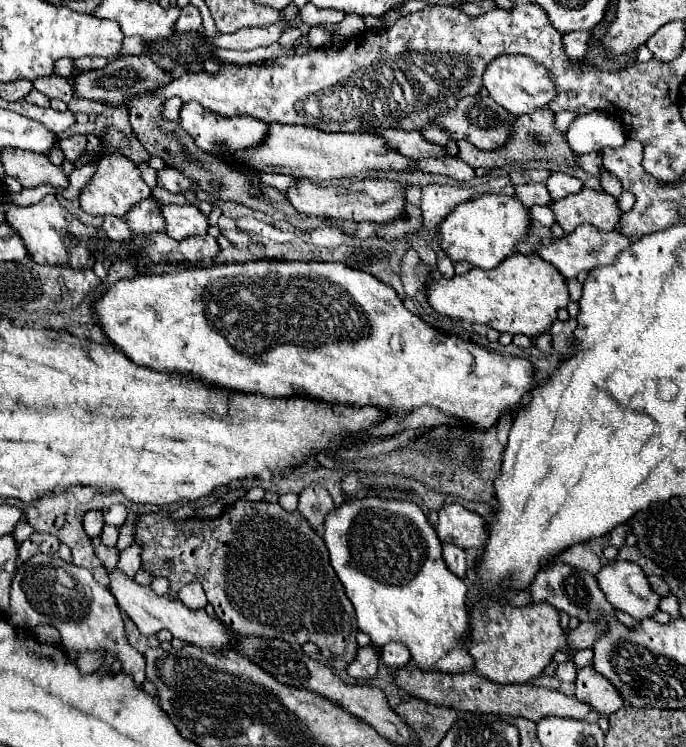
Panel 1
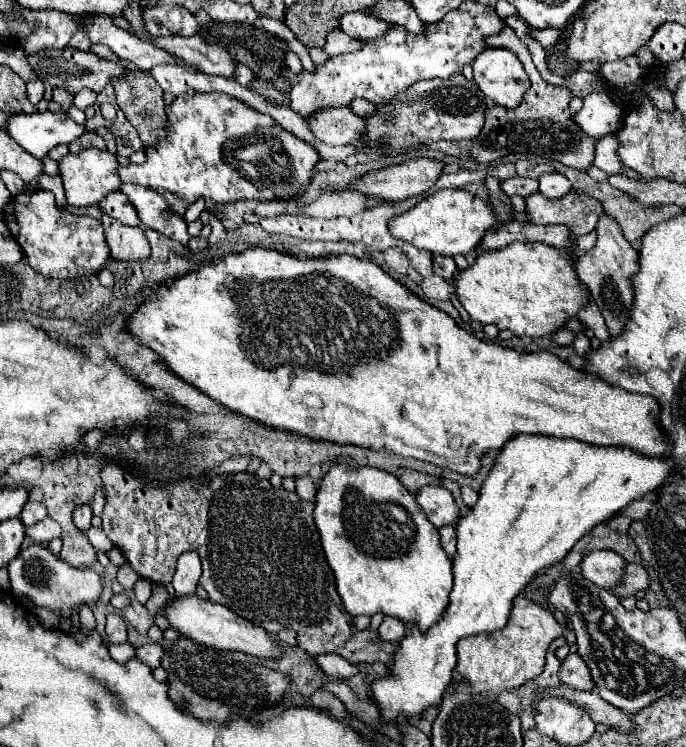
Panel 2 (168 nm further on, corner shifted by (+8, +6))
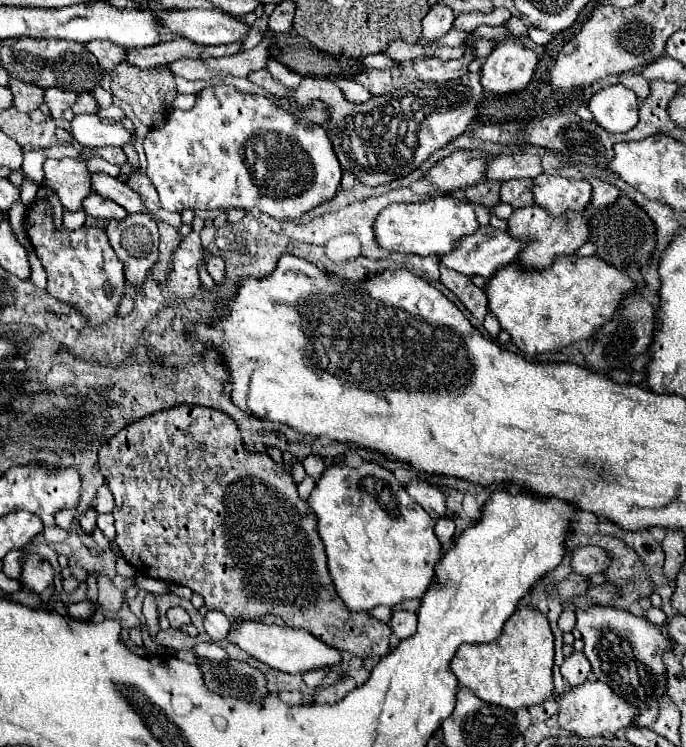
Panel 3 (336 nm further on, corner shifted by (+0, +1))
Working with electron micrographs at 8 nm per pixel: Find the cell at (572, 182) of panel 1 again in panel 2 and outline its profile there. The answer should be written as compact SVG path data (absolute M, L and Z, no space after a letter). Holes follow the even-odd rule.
M546 173L546 175L540 175L540 193L550 197L550 199L558 199L558 197L564 197L572 191L572 183L560 175L560 173Z

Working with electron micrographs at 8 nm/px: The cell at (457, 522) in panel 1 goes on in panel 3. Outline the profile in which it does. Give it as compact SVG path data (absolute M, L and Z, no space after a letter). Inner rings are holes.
M418 478L410 480L404 488L434 520L440 516L446 516L446 500L438 488L434 488L428 482L422 482Z

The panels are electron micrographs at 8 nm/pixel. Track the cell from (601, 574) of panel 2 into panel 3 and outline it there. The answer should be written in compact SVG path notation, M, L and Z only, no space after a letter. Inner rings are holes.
M580 546L572 550L572 570L584 576L606 572L610 564L608 554L598 546Z

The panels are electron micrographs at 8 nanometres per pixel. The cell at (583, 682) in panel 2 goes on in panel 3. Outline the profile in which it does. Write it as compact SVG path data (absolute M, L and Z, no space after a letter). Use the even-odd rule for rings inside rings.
M572 652L570 656L564 658L560 672L570 686L580 686L582 682L588 680L588 674L592 672L592 668L590 668L588 658L582 652Z

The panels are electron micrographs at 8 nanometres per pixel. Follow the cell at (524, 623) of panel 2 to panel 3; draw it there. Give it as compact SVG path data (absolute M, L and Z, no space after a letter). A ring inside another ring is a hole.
M534 608L516 610L506 620L502 634L496 642L492 642L492 644L462 644L450 662L452 674L458 678L458 682L462 686L470 688L484 702L500 704L502 708L508 708L512 712L516 712L518 708L530 708L534 704L542 704L542 702L554 698L552 666L554 666L554 636L552 636L548 618Z

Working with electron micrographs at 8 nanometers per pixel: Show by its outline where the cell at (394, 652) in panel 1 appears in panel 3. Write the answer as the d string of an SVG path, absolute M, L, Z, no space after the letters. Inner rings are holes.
M394 610L392 620L388 624L398 638L408 638L416 632L416 612L410 610Z

